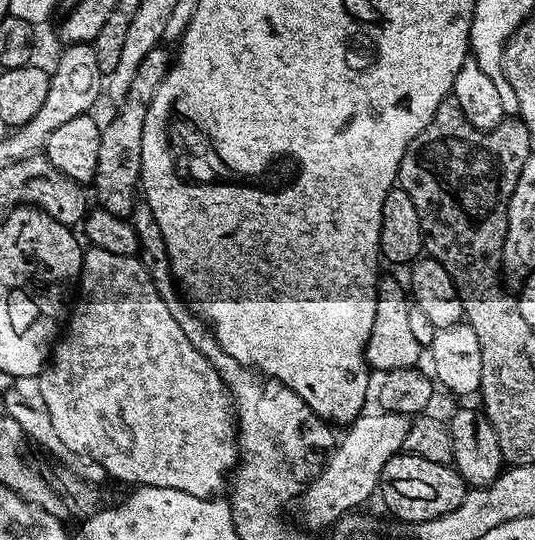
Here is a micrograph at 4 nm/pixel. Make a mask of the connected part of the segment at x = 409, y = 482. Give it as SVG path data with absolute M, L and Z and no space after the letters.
M407 451L389 459L382 468L378 488L379 496L384 496L385 507L407 523L434 519L446 515L446 511L454 511L454 507L462 503L465 492L466 482L452 465L430 463L430 459L415 457Z

